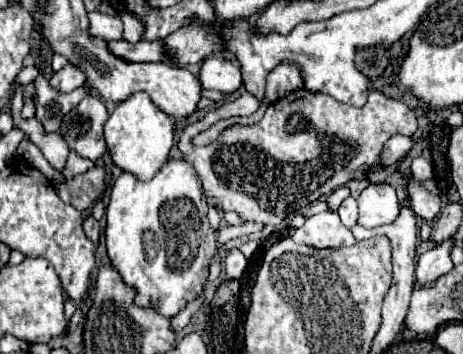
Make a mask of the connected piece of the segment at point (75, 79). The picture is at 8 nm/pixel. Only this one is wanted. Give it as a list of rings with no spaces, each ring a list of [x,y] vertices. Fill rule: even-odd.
[[[65,65],[61,71],[51,75],[49,85],[61,93],[71,93],[73,89],[85,85],[85,75],[75,65]]]

